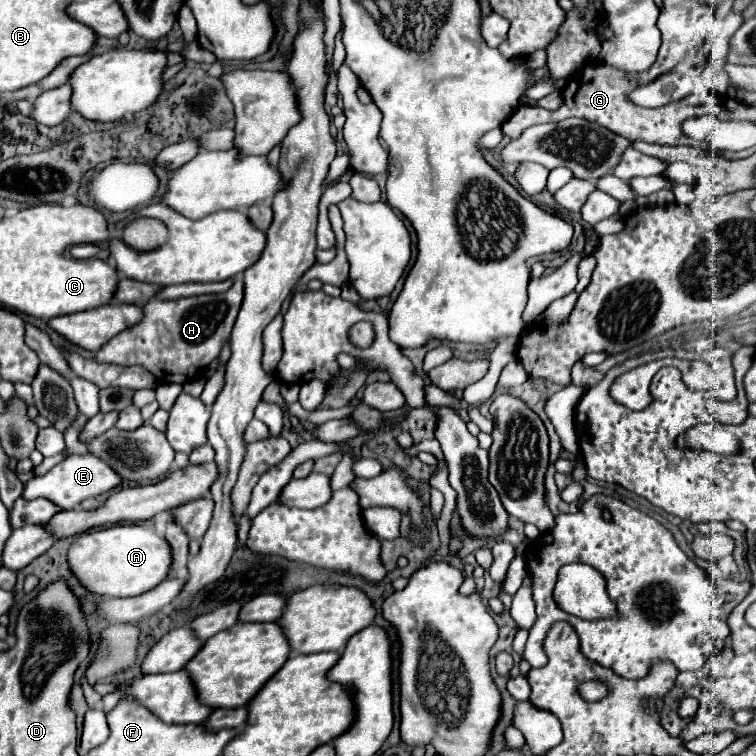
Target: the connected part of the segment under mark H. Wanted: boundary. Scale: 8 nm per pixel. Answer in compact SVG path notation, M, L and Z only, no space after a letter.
M235 276L233 286L223 294L191 296L179 300L153 298L143 306L143 318L113 336L95 352L97 362L143 366L159 382L185 384L193 376L201 376L213 358L219 356L223 342L229 340L237 312L243 302L243 278Z

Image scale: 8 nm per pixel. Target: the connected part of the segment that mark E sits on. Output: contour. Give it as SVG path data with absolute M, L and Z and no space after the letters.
M85 454L85 456L67 456L61 464L53 466L47 474L37 476L33 480L29 480L25 484L25 492L23 498L25 500L35 500L35 498L45 498L55 502L59 508L69 510L75 508L77 504L81 504L87 498L95 498L101 496L105 492L109 492L111 488L115 488L121 482L121 478L113 472L113 468L107 468L107 464L103 460L99 460L93 454Z

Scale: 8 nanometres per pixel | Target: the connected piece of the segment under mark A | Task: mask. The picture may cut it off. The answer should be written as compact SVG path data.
M117 524L103 530L81 534L69 548L69 564L83 586L107 598L135 596L155 588L167 578L173 564L173 552L167 540L153 526Z

